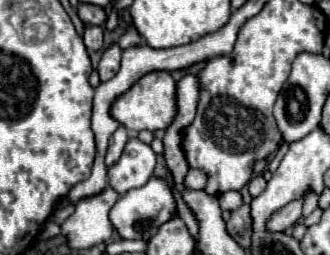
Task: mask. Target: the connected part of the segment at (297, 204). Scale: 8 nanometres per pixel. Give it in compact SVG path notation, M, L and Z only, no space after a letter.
M305 191L303 193L303 197L299 197L299 199L295 199L295 201L291 201L289 205L285 205L283 209L279 209L277 213L273 213L273 217L269 219L269 229L273 229L273 231L287 231L287 229L291 229L297 221L301 221L301 207L303 207L303 201L305 201L305 197L309 195L311 191Z

